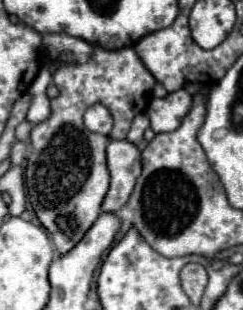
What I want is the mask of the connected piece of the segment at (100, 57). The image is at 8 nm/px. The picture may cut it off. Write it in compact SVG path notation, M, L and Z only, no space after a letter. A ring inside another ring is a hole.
M43 33L41 39L45 51L57 63L53 83L59 89L59 95L51 99L51 115L37 123L31 131L31 153L27 159L25 183L37 219L49 231L57 251L63 255L79 243L101 213L101 203L109 189L105 159L107 143L127 137L133 117L145 111L149 91L157 81L133 47L107 51L67 33ZM93 103L107 105L113 115L115 125L109 137L91 133L83 125L83 113Z

